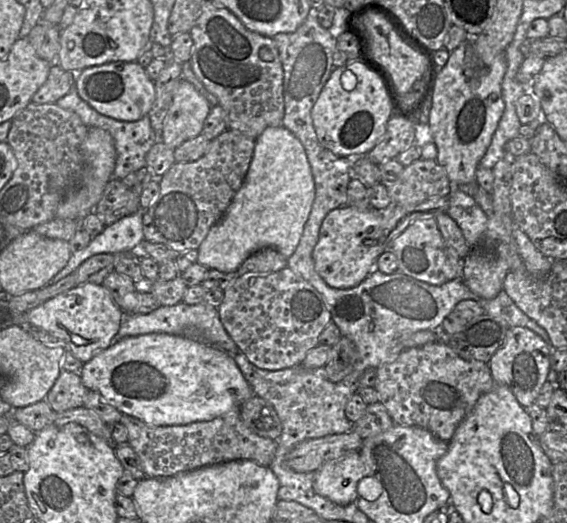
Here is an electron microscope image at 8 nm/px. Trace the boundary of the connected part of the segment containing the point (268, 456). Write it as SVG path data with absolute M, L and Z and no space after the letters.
M238 407L213 420L186 425L153 426L125 414L120 423L127 429L127 443L138 456L147 478L170 477L233 460L252 460L262 466L269 466L278 448L275 439L259 436L247 428Z

